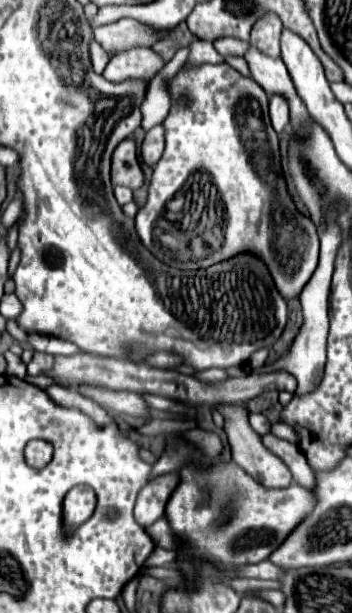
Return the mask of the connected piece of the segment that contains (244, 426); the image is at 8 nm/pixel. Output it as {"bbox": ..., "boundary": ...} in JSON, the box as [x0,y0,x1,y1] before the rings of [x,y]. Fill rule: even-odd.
{"bbox":[218,405,292,489],"boundary":[[[230,405],[230,407],[218,407],[222,413],[224,413],[224,429],[226,429],[226,435],[228,435],[228,441],[230,441],[230,447],[232,447],[232,461],[236,465],[240,465],[252,479],[256,479],[258,483],[262,483],[264,487],[268,489],[282,489],[282,487],[288,487],[292,483],[292,475],[288,471],[288,467],[274,455],[270,453],[262,441],[260,441],[260,435],[252,431],[250,423],[248,423],[248,411],[238,407],[238,405]]]}

